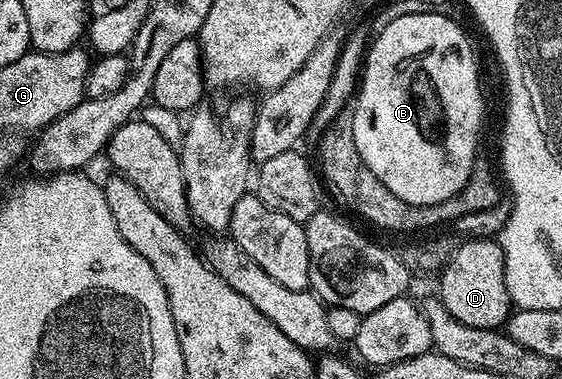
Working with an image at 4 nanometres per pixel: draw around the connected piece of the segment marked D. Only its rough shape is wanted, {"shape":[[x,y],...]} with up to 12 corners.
{"shape":[[468,240],[438,299],[466,326],[499,329],[514,305],[504,251]]}

